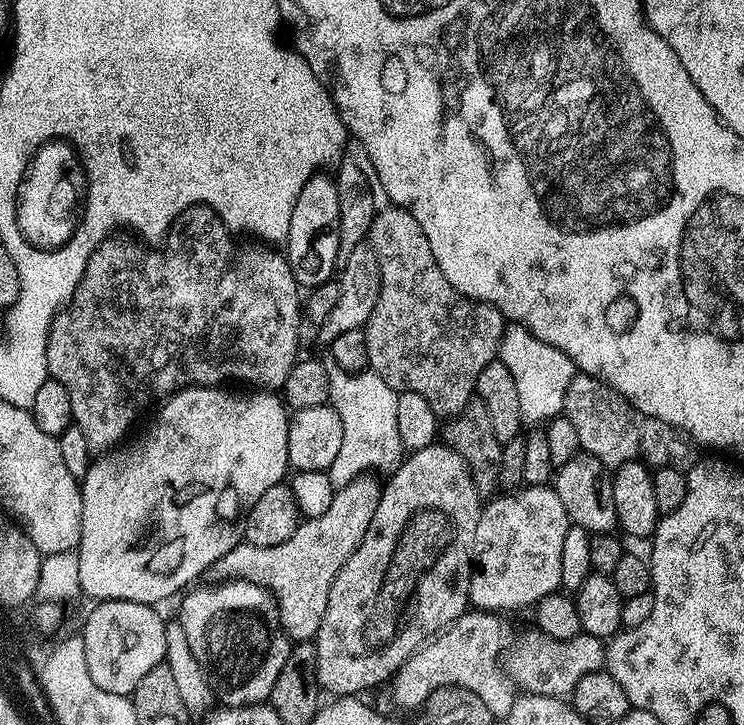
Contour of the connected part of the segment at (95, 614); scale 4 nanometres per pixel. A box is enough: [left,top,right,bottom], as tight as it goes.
[82,600,166,697]

